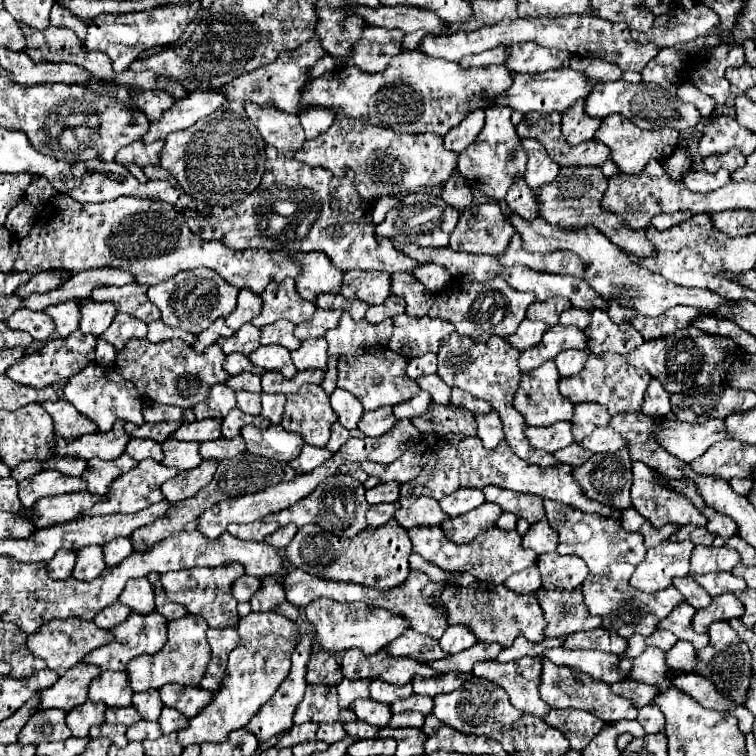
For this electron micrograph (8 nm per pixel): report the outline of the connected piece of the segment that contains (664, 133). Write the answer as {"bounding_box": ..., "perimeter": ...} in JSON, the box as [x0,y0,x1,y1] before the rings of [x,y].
{"bounding_box":[595,114,679,174],"perimeter":[[[609,114],[607,118],[603,118],[601,128],[597,130],[595,138],[611,148],[611,160],[625,174],[641,172],[649,160],[665,160],[665,158],[669,158],[675,152],[677,144],[679,144],[679,132],[677,130],[673,130],[673,128],[641,130],[629,118],[621,116],[621,114]]]}

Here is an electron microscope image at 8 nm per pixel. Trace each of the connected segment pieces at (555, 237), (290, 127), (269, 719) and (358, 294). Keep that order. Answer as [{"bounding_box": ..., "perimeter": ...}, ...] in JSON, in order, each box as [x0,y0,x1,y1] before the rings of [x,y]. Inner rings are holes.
[{"bounding_box":[509,214,727,316],"perimeter":[[[511,214],[509,224],[515,228],[515,232],[521,234],[523,238],[523,248],[527,252],[553,252],[553,250],[571,250],[575,252],[583,266],[585,266],[585,282],[603,298],[615,298],[623,306],[629,306],[645,316],[659,316],[661,312],[673,308],[673,306],[693,306],[705,314],[717,312],[721,304],[727,304],[725,298],[717,296],[715,292],[701,290],[701,288],[683,288],[677,286],[669,280],[665,280],[661,274],[653,274],[647,268],[639,266],[633,262],[625,250],[615,246],[611,240],[601,236],[597,228],[591,224],[585,226],[585,230],[575,230],[575,228],[561,228],[555,224],[549,224],[545,218],[537,216],[533,220],[523,220],[517,214]]]},{"bounding_box":[245,102,305,158],"perimeter":[[[245,102],[247,118],[257,126],[263,140],[271,146],[275,146],[279,156],[295,158],[297,150],[301,150],[301,144],[305,142],[305,132],[299,124],[299,116],[285,114],[273,104],[253,104]]]},{"bounding_box":[247,634,315,742],"perimeter":[[[301,634],[301,636],[297,638],[297,644],[295,644],[293,654],[291,654],[291,662],[293,662],[293,664],[291,664],[289,676],[287,676],[285,682],[279,686],[279,690],[273,694],[273,698],[271,698],[267,704],[263,704],[261,712],[257,712],[257,716],[253,716],[253,720],[249,720],[249,724],[247,724],[249,732],[257,734],[257,738],[259,738],[261,742],[265,742],[265,740],[269,740],[269,738],[273,738],[273,736],[277,736],[277,734],[283,734],[283,732],[287,732],[287,730],[293,726],[293,712],[295,712],[295,708],[299,706],[299,702],[303,700],[303,692],[305,692],[305,686],[307,686],[305,674],[307,674],[309,658],[311,658],[311,654],[313,654],[313,640],[315,640],[313,634]]]},{"bounding_box":[341,270,391,304],"perimeter":[[[347,270],[343,272],[341,294],[347,300],[363,300],[367,304],[383,304],[391,294],[391,276],[377,270]]]}]

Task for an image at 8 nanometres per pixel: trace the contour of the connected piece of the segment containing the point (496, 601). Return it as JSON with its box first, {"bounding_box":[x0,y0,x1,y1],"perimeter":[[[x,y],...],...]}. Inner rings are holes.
{"bounding_box":[441,582,547,648],"perimeter":[[[475,582],[467,588],[445,588],[445,592],[441,592],[441,602],[445,604],[449,624],[465,624],[467,628],[473,628],[473,634],[479,640],[499,642],[505,648],[509,648],[517,636],[523,636],[529,642],[541,642],[545,638],[547,620],[543,618],[537,592],[517,594],[505,588],[503,584],[495,586]]]}

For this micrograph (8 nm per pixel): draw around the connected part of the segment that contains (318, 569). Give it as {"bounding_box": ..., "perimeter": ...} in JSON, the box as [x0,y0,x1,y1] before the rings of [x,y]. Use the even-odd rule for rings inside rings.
{"bounding_box":[285,520,411,592],"perimeter":[[[389,520],[379,528],[367,526],[365,532],[355,538],[337,538],[317,524],[307,524],[299,528],[297,536],[285,548],[285,556],[291,566],[301,568],[323,580],[353,582],[383,592],[401,586],[411,572],[411,540],[407,536],[407,530],[397,520]]]}

